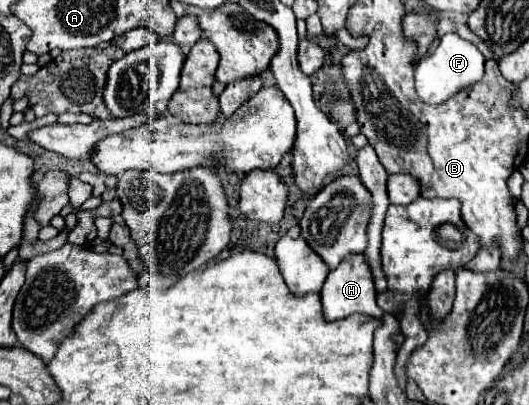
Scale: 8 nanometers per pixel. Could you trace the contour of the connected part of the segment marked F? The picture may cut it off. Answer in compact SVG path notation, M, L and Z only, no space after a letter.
M444 34L440 38L438 48L434 54L424 56L414 70L414 80L416 80L416 94L424 104L438 106L446 102L448 98L456 96L460 90L476 84L484 76L484 62L486 58L482 52L468 40L462 40L456 34Z

